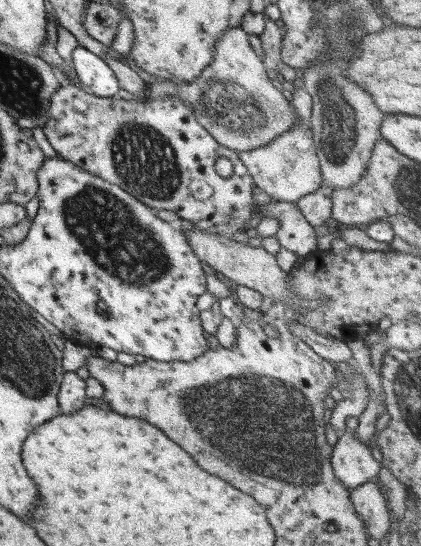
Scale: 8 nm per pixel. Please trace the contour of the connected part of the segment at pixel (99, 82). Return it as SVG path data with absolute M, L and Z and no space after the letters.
M77 46L71 54L73 71L79 83L100 99L110 99L117 93L117 78L111 68L98 56Z

